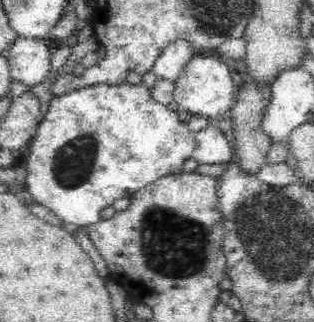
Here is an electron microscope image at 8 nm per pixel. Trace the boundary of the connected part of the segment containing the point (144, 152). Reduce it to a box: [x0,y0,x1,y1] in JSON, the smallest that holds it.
[26,83,193,229]

